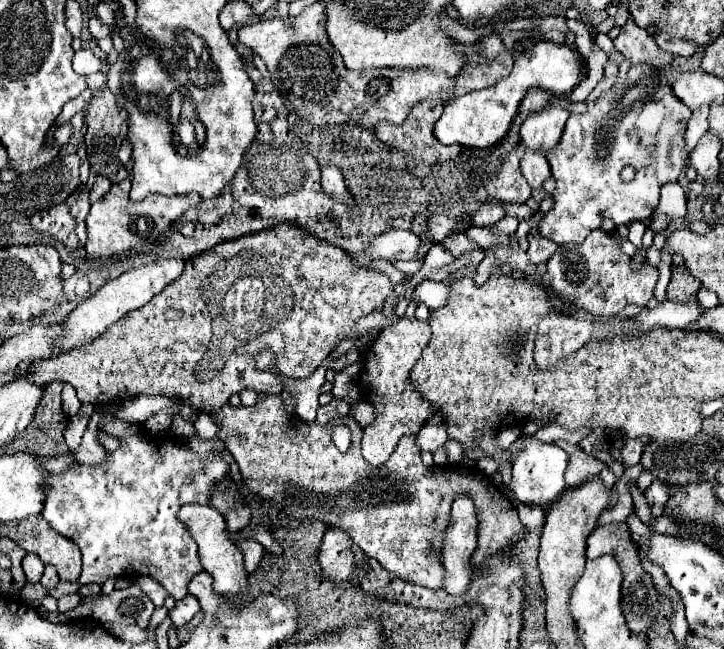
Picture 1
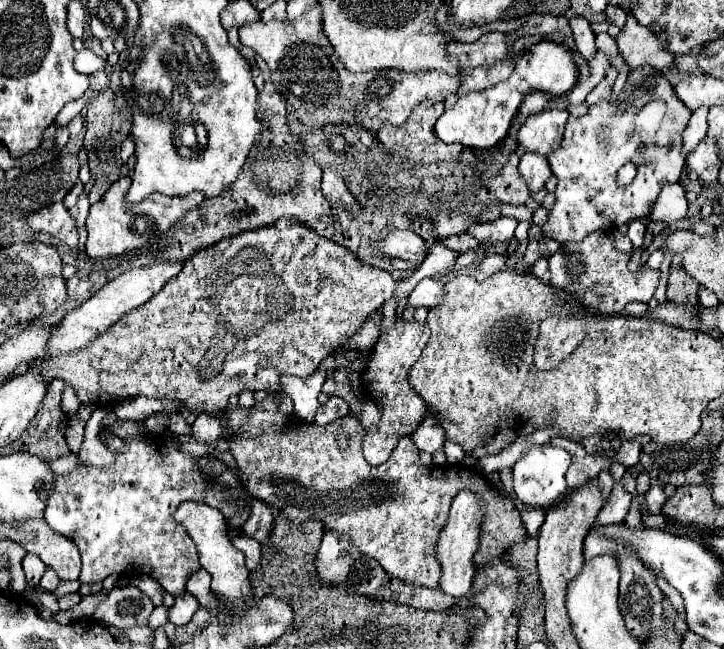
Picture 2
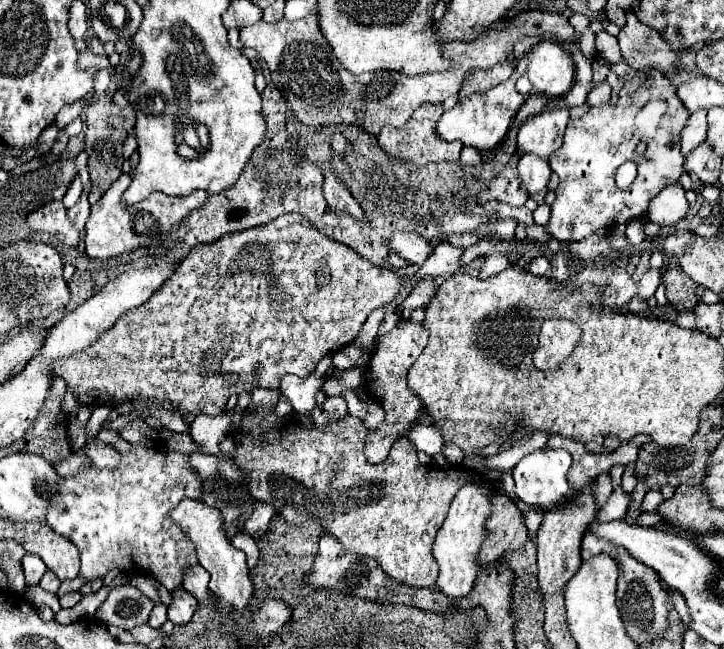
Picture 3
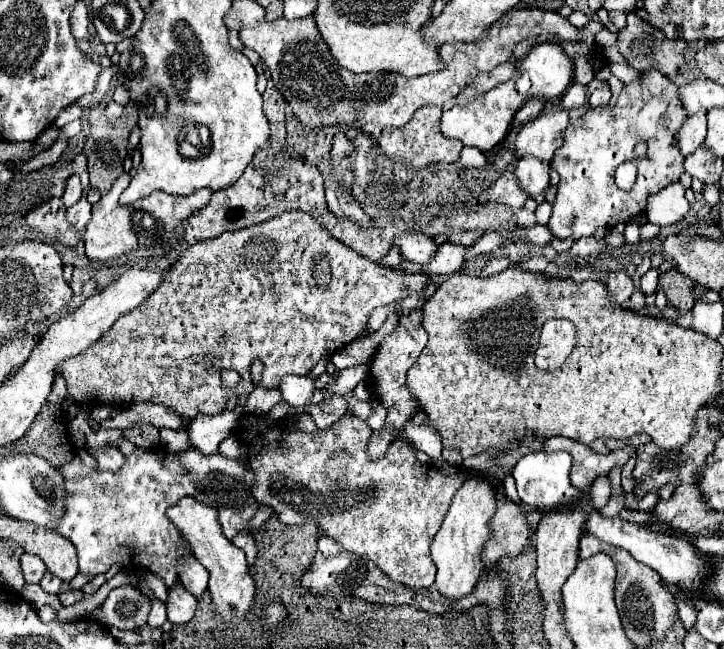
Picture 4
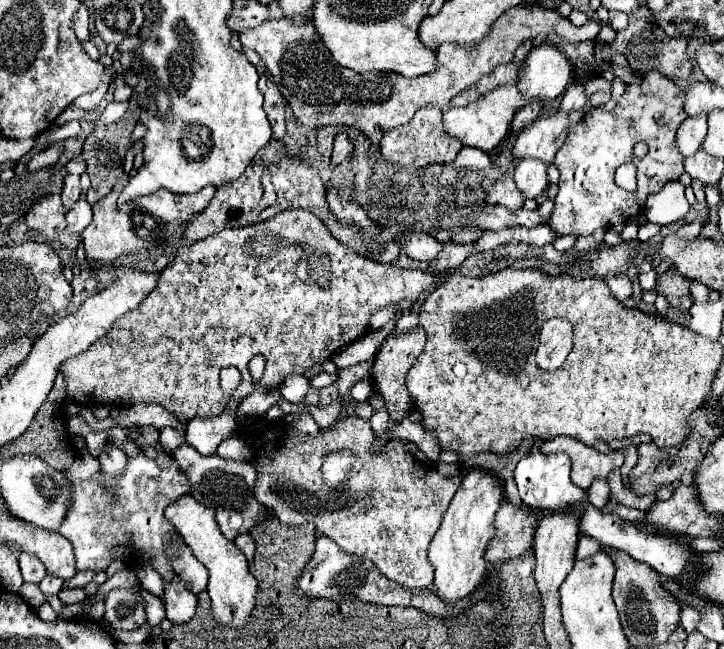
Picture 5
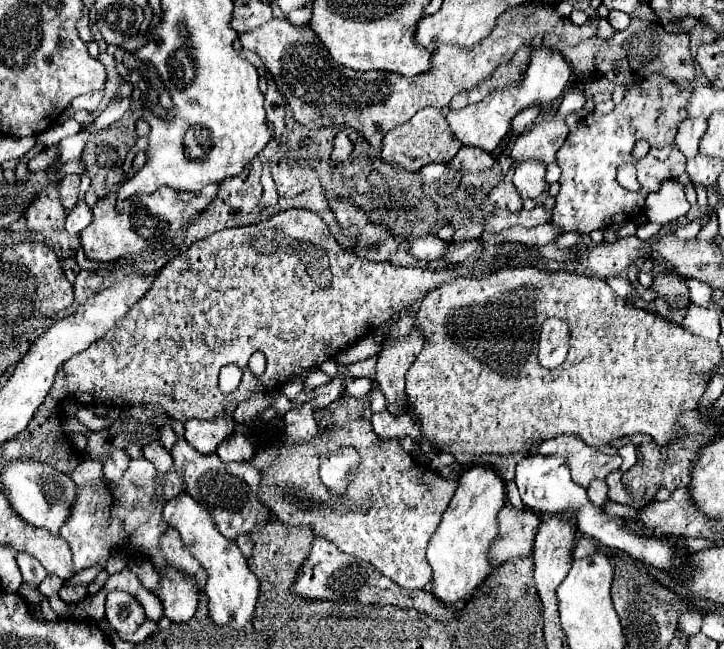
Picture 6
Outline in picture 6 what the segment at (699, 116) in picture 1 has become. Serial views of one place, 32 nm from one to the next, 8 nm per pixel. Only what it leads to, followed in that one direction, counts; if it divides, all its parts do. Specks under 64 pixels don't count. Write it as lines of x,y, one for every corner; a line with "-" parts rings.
686,118
676,134
676,146
686,158
692,158
698,154
698,142
702,134
706,132
706,120
704,118

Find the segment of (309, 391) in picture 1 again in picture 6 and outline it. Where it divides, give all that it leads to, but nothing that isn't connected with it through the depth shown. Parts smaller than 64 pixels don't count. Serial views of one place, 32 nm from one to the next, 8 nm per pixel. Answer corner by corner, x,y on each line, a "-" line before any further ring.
290,378
288,380
288,384
286,386
282,386
282,392
292,400
292,398
296,398
300,392
304,390
304,380
302,378

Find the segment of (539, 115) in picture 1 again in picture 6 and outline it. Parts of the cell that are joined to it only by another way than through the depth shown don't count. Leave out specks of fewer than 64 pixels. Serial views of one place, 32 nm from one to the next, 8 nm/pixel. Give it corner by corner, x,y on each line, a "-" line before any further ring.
546,120
542,124
536,124
522,136
518,136
510,158
514,164
526,162
526,160
538,160
544,166
552,164
556,160
556,152
564,144
568,136
568,128
564,120

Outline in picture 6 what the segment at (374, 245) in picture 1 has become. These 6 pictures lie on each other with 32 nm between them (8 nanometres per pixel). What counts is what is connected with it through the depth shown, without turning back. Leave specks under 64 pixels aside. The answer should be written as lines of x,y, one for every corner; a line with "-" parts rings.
426,236
424,240
410,240
410,254
416,256
418,260
438,260
444,256
444,252
448,250
450,242
438,238
438,236

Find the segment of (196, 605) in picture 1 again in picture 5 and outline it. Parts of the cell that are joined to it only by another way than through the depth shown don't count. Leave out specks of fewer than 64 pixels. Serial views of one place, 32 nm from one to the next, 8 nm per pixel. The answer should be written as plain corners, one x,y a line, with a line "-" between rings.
174,574
170,582
164,580
162,602
166,608
166,618
174,624
182,624
194,616
198,596
192,590
188,590
186,584
182,584
182,578
178,574

